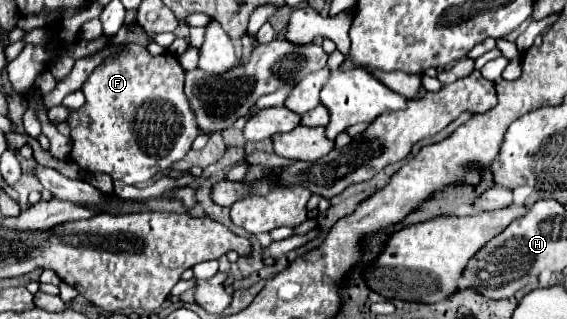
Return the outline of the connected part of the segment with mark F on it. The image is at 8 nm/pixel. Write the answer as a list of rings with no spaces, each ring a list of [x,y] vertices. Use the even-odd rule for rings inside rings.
[[[123,42],[119,48],[121,52],[117,52],[117,56],[103,60],[99,68],[93,70],[85,80],[81,88],[85,94],[85,104],[67,120],[73,142],[71,160],[77,162],[83,172],[103,172],[113,180],[139,186],[149,182],[157,172],[169,170],[173,162],[181,160],[191,150],[199,128],[195,124],[195,114],[189,106],[189,100],[183,92],[185,70],[181,68],[179,60],[169,52],[151,56],[145,46],[135,42]]]

